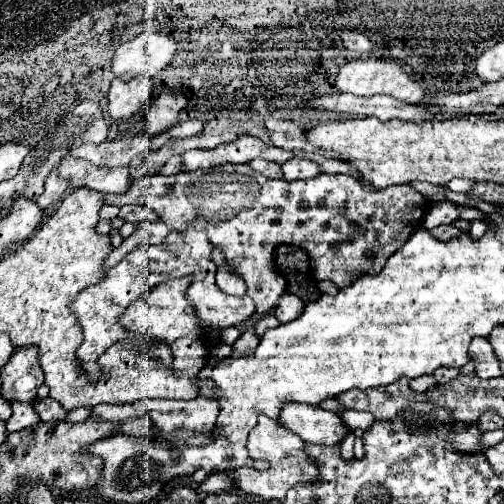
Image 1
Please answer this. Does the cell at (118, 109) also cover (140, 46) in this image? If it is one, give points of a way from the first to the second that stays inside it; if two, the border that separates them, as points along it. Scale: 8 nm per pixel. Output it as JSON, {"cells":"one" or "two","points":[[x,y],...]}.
{"cells":"two","points":[[119,79],[122,79],[123,81],[130,81],[133,77],[136,77],[137,75],[142,75],[143,77],[148,77],[151,80]]}

